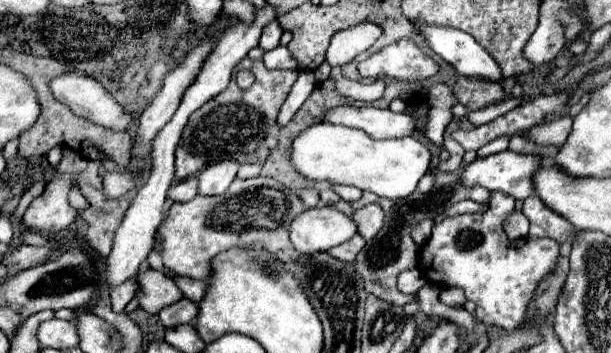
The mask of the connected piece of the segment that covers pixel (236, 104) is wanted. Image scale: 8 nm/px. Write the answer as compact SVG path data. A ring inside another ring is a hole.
M244 57L244 61L240 61L232 71L230 85L220 95L212 97L212 101L206 101L198 111L190 115L180 145L176 147L176 181L192 177L198 171L202 171L206 165L212 165L216 161L232 159L236 153L254 153L268 133L270 115L272 115L272 129L278 127L276 123L278 111L286 101L296 77L298 77L296 71L288 71L288 69L270 71L262 63L262 59L252 61ZM238 69L250 69L256 77L252 87L246 91L242 91L236 85Z

